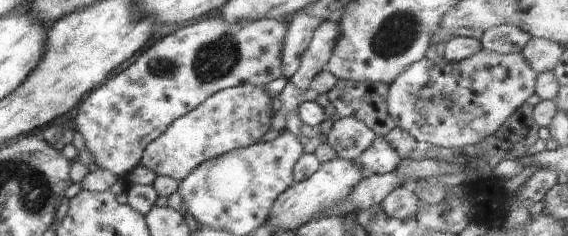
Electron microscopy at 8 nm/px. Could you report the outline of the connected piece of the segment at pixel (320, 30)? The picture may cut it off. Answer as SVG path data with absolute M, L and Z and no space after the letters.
M323 21L315 29L308 50L303 53L297 72L289 79L295 86L306 89L314 76L325 70L333 54L340 28L337 22Z

